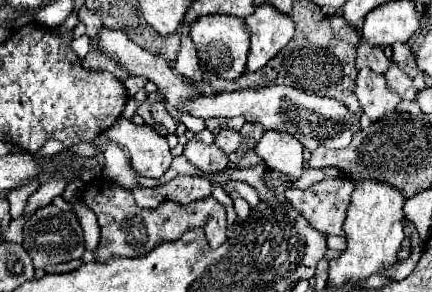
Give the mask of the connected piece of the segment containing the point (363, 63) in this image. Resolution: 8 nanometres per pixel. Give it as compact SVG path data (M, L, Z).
M360 42L358 52L356 52L356 70L360 68L370 68L378 74L384 74L390 66L390 60L386 58L384 50L378 46L368 46L366 42Z

